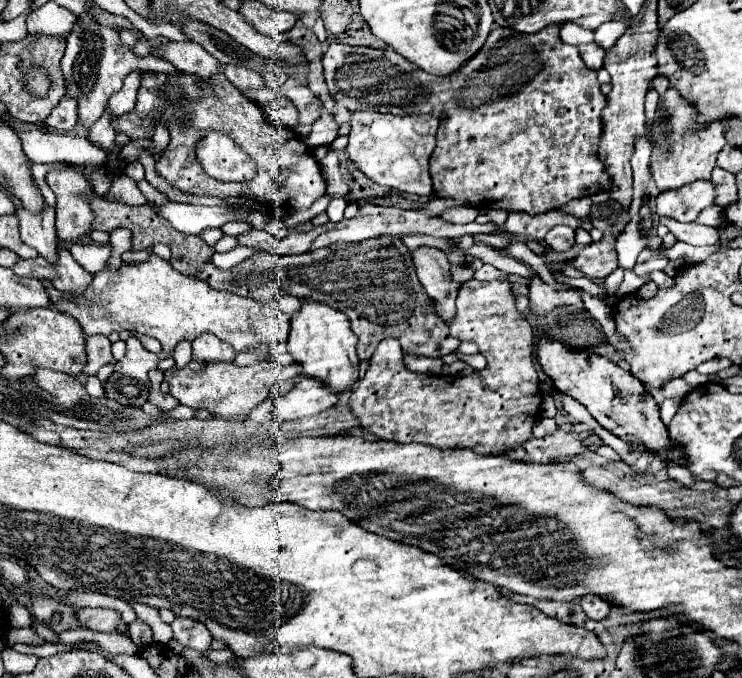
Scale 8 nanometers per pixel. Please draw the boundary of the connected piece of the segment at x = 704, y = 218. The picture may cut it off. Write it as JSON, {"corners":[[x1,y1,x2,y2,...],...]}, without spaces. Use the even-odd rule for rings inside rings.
{"corners":[[715,204,715,206,709,206,709,208,705,208,705,210,697,216,695,222,707,222,707,226,715,226,715,228,719,228,719,226,725,224,723,208,717,206,717,204]]}

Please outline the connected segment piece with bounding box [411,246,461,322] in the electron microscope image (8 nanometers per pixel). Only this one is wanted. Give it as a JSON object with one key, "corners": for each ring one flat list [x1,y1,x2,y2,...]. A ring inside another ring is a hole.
{"corners":[[421,246,413,250,413,264,419,276,419,282,423,284,425,292,431,300,435,300,437,314,447,322,455,314,455,296,461,284,455,284,449,276,449,260,447,256,429,246]]}

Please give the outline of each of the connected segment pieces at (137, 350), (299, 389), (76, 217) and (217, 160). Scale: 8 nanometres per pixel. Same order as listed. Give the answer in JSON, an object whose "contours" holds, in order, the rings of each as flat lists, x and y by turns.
{"contours":[[[131,336,127,340,127,354,115,364,115,372,105,380,107,398,125,406,143,406,149,398,149,370,157,368,159,356,145,350,143,344]],[[305,376,305,378,299,378,297,384,285,396,279,396,273,402,275,408,271,414,277,422,287,422,287,420,295,420,295,418,329,410,339,400,341,396,333,396,333,392,325,388,325,384,317,384,317,380,309,380]],[[57,164,55,170,47,172,45,180,47,180,49,188,57,196,57,204,55,204,55,212,57,212,57,216,55,216,55,230,57,230,57,238,65,240,65,242,73,242,73,240,85,236,91,230,93,218,95,218,95,212,91,210,91,202,83,200,85,196,87,198,93,196,93,186,89,184,89,178,81,170,75,170,75,166,71,166,71,164]],[[209,130,195,148,205,174,221,182,245,182,255,176,253,158,247,156,229,136]]]}

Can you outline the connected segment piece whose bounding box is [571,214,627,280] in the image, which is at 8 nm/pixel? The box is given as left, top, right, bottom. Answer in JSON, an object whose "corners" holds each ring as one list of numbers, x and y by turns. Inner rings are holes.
{"corners":[[627,214,619,216,619,218,611,218,615,222,615,230,603,234,603,238,599,242,593,242,589,246,583,246,579,256,571,260,571,264,575,264,577,270,581,270,585,276,597,280,597,278,605,278,609,272,613,272,617,268,617,256,615,256,615,236,623,230,623,224,627,222]]}

